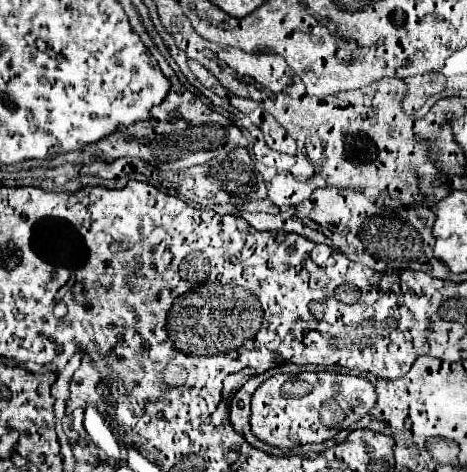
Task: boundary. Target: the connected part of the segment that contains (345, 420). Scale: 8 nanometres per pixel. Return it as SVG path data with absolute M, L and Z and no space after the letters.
M331 371L281 373L267 379L251 401L251 431L265 443L293 449L305 443L323 443L339 431L367 415L377 403L377 393L371 381Z

